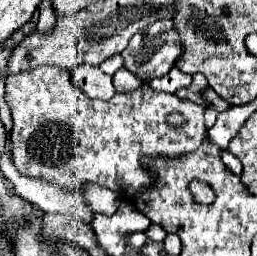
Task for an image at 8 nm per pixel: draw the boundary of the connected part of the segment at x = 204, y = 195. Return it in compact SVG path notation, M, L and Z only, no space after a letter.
M192 181L188 187L190 187L190 193L192 193L192 197L194 197L196 203L200 203L200 205L210 205L210 203L214 203L216 195L214 195L214 191L210 189L210 185L206 185L206 183L202 183L202 181Z

